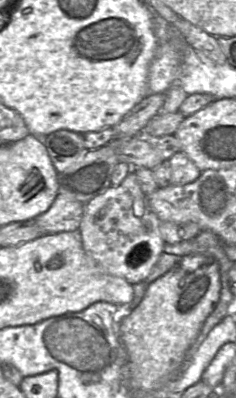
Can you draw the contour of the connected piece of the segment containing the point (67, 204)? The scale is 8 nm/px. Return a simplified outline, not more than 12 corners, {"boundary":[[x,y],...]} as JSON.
{"boundary":[[58,193],[35,217],[44,234],[76,231],[84,204]]}

